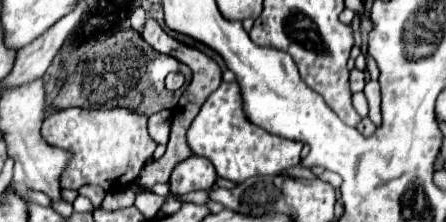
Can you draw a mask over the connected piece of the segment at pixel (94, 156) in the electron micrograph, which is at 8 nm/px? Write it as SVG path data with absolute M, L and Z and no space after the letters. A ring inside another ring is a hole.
M69 108L57 112L43 122L43 138L51 146L73 152L71 164L61 180L63 188L69 190L79 190L85 184L97 184L111 190L127 172L127 186L131 186L157 146L147 134L147 116L135 116L135 112L127 112L125 108Z

